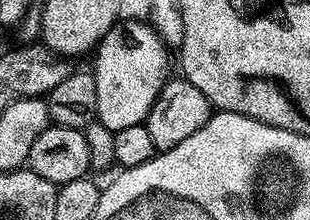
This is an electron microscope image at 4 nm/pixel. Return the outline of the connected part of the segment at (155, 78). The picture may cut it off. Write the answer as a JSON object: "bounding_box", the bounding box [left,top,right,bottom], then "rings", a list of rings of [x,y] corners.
{"bounding_box":[92,22,168,130],"rings":[[[115,22],[93,55],[92,73],[96,80],[98,121],[109,130],[143,125],[156,96],[160,96],[162,86],[168,80],[168,47],[153,26],[142,22]]]}

